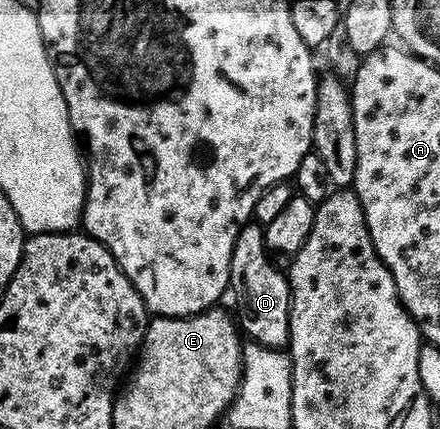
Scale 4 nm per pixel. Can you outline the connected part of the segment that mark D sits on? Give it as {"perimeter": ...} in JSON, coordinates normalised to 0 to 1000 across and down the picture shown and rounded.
{"perimeter":[[[564,517],[543,534],[539,564],[530,564],[525,604],[523,678],[534,678],[543,697],[539,755],[550,781],[564,795],[591,802],[618,816],[643,816],[655,809],[657,732],[661,730],[659,650],[623,615],[618,590],[607,583],[598,552],[600,534],[577,517]]]}

